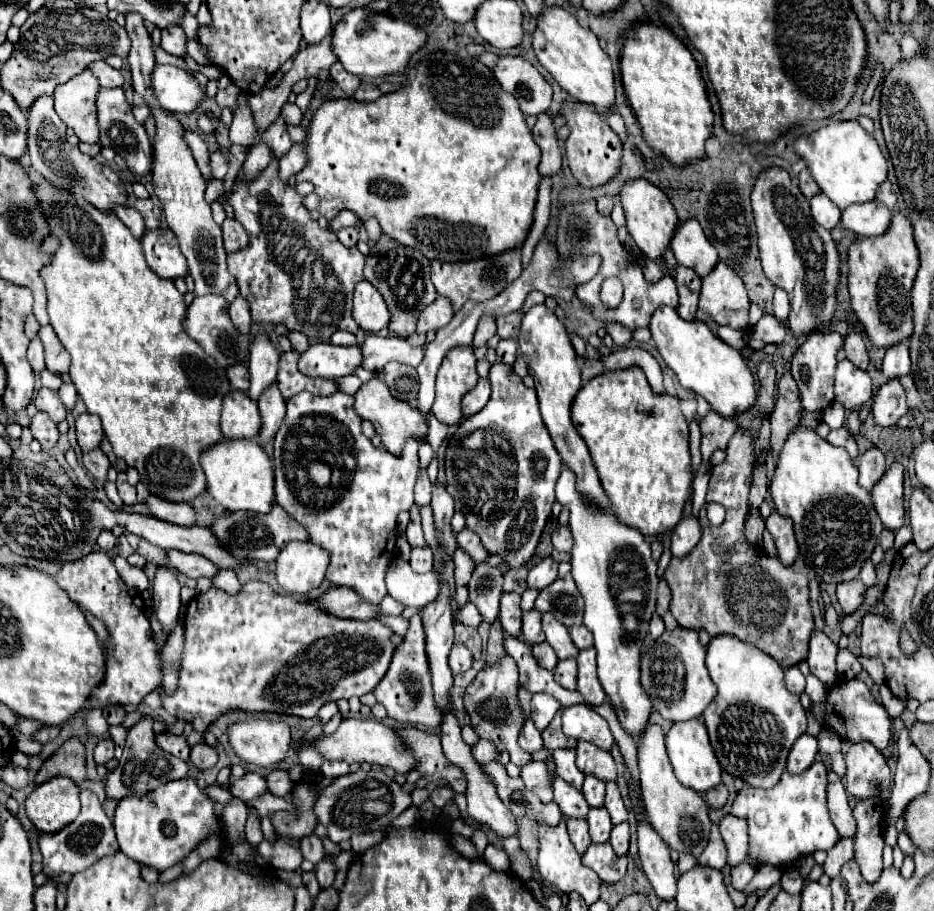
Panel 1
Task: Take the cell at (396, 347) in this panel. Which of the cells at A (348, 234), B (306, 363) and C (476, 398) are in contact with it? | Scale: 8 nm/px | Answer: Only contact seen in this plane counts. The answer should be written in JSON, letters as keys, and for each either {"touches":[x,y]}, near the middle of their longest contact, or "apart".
{"A":"apart","B":{"touches":[362,354]},"C":"apart"}

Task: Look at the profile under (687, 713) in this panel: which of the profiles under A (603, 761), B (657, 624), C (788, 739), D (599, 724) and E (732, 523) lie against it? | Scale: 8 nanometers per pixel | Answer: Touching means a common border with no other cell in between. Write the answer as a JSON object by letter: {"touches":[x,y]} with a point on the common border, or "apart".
{"A":"apart","B":{"touches":[658,637]},"C":{"touches":[711,680]},"D":"apart","E":{"touches":[687,628]}}

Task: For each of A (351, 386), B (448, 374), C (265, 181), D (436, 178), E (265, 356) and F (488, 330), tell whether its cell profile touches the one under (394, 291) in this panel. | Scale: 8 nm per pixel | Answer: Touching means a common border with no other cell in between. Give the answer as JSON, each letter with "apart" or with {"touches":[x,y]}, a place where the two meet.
{"A":"apart","B":"apart","C":{"touches":[363,268]},"D":{"touches":[407,245]},"E":"apart","F":"apart"}

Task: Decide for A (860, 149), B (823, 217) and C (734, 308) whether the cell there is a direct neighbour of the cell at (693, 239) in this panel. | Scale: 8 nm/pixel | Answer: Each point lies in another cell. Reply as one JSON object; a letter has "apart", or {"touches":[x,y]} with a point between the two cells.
{"A":"apart","B":"apart","C":{"touches":[711,270]}}

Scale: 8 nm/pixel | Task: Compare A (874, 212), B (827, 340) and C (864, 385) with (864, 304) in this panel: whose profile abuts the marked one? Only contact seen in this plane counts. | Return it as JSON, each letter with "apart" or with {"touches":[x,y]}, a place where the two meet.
{"A":{"touches":[883,233]},"B":"apart","C":"apart"}

